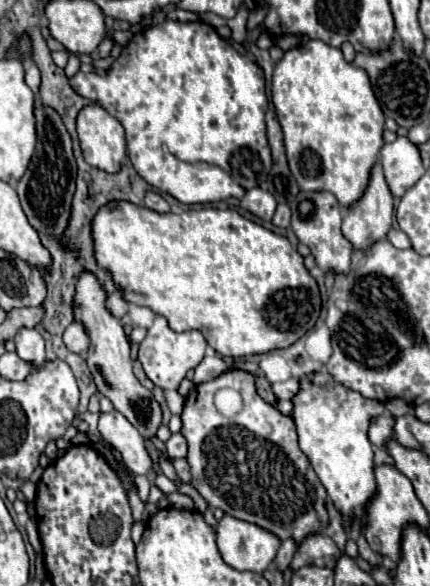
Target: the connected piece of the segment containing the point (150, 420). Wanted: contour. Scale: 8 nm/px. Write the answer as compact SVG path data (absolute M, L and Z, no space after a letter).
M84 272L76 284L76 320L82 322L86 326L86 330L92 336L92 344L88 348L86 354L86 362L88 368L94 376L94 382L98 386L98 392L106 398L110 398L110 402L114 404L114 408L126 416L126 420L136 426L136 430L144 436L144 440L152 440L162 424L162 410L160 404L154 400L152 392L148 388L144 388L138 378L132 372L132 358L130 358L130 344L126 338L126 332L120 324L120 320L116 320L104 306L106 302L106 292L104 288L98 284L98 280Z

